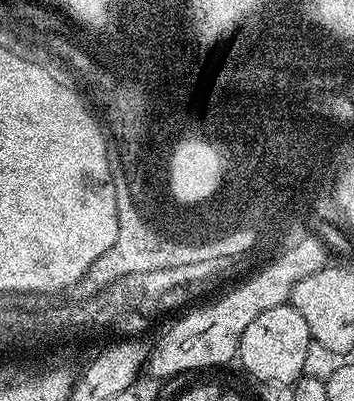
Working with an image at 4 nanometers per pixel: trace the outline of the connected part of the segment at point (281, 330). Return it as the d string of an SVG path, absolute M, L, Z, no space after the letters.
M285 302L276 309L267 309L260 313L260 317L256 317L256 321L252 321L248 329L244 329L236 359L239 364L242 362L243 369L252 378L258 379L259 384L292 385L303 375L304 357L311 341L308 323L304 321L304 317L300 317L300 313L296 313L289 302Z

